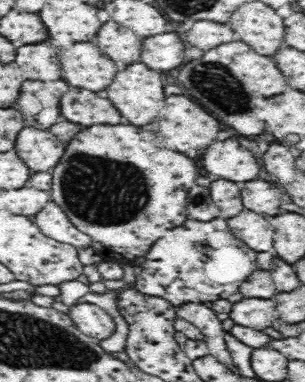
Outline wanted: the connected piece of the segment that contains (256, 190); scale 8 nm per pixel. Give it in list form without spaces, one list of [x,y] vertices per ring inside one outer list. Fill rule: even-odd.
[[[264,179],[244,182],[241,186],[241,199],[244,203],[244,208],[255,213],[278,214],[284,192],[276,186],[272,186],[272,184],[272,182]]]

